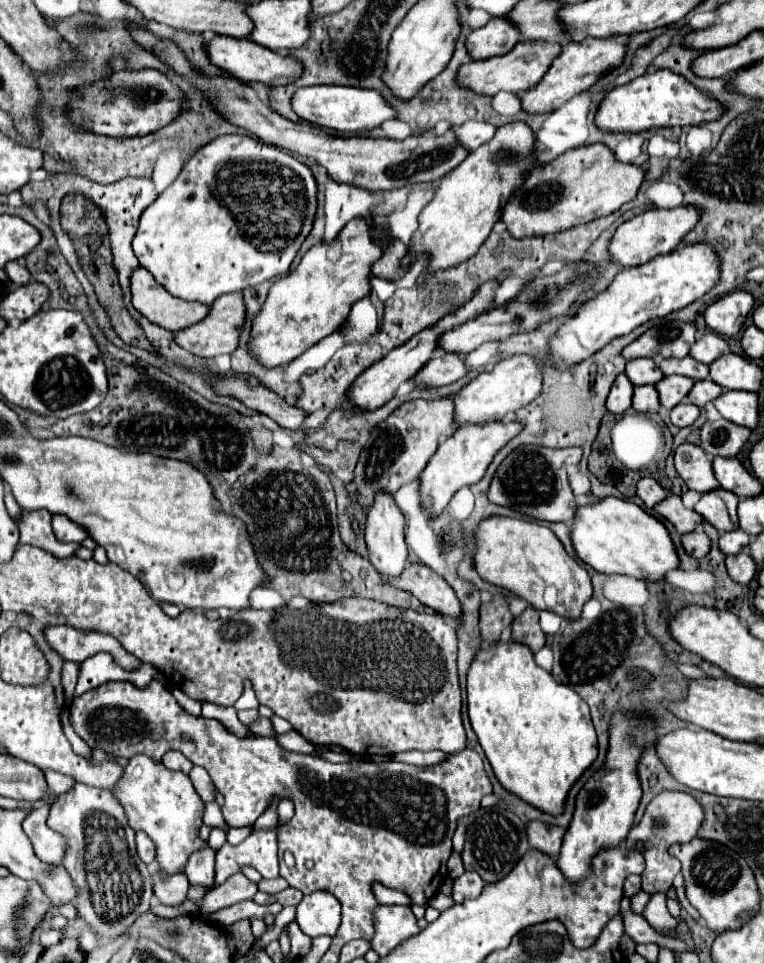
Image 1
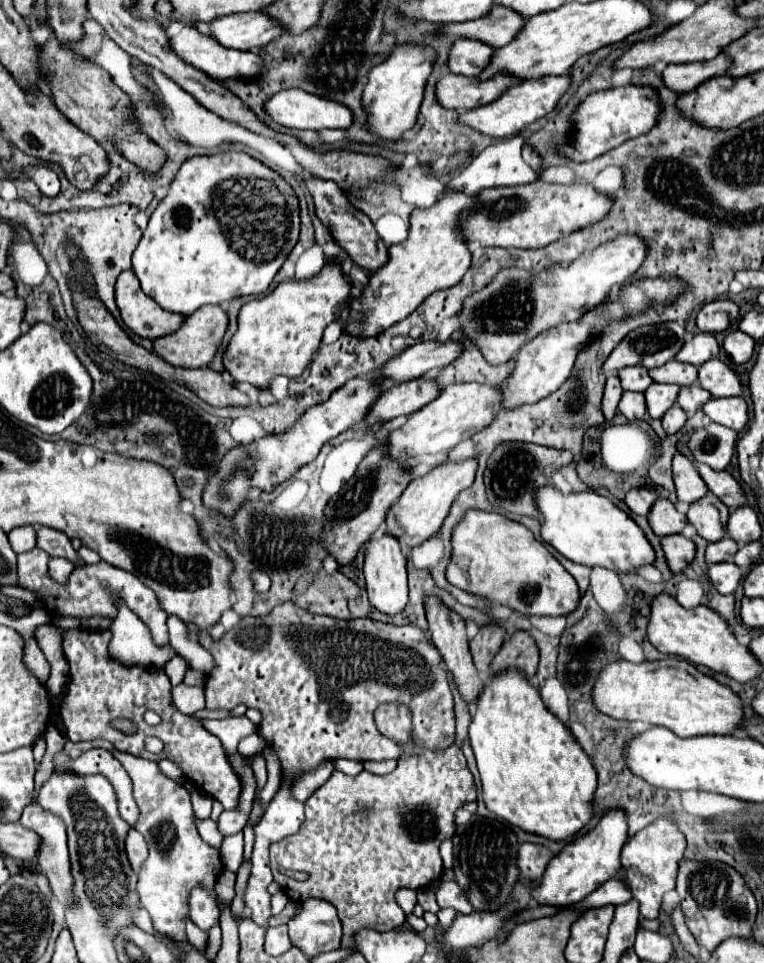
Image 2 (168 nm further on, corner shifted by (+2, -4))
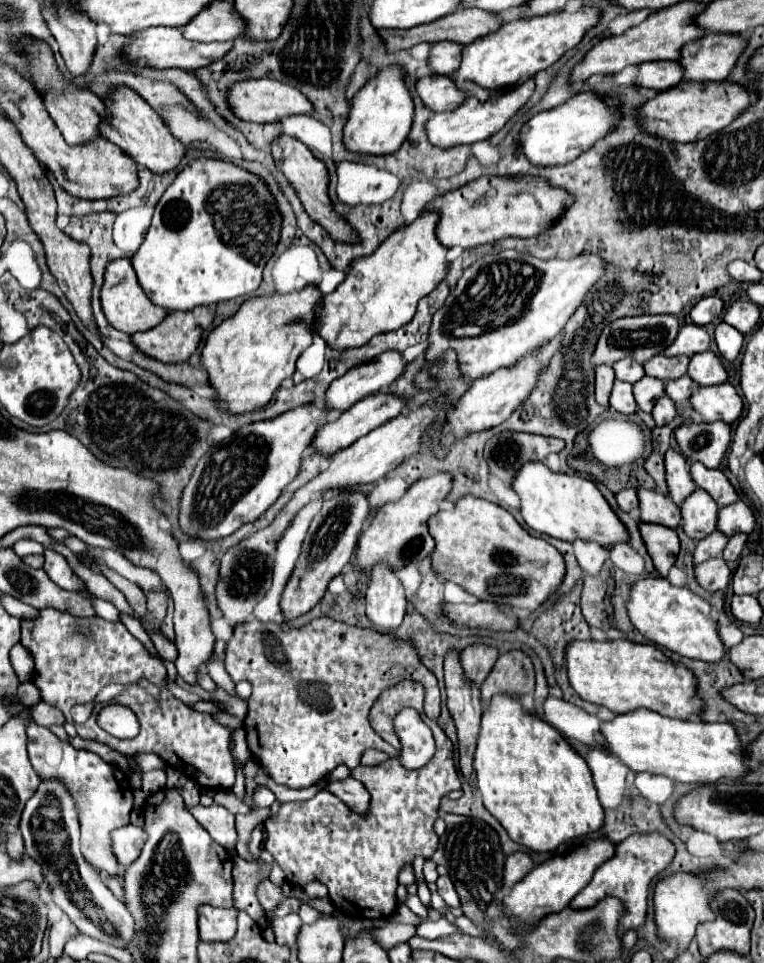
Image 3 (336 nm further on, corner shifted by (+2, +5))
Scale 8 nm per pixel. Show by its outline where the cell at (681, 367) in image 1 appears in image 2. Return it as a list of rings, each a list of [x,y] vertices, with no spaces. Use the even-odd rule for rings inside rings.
[[[671,359],[669,363],[651,369],[649,375],[655,383],[675,383],[679,387],[697,383],[697,367],[689,363],[681,363],[677,359]]]

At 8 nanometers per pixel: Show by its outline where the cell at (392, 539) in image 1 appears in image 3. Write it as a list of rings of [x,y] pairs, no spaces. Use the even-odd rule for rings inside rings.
[[[377,564],[371,570],[371,582],[365,592],[367,616],[379,632],[395,632],[405,616],[405,592],[401,580],[389,564]]]

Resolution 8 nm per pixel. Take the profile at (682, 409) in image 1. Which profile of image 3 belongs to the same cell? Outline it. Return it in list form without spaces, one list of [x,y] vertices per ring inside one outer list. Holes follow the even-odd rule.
[[[663,396],[663,398],[657,400],[657,404],[655,404],[655,408],[653,408],[651,414],[653,414],[657,426],[665,426],[665,424],[669,424],[677,416],[675,402],[669,396]]]

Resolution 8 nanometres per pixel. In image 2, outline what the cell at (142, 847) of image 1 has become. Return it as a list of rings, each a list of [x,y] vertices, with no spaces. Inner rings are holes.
[[[133,827],[129,829],[127,839],[125,839],[125,853],[131,863],[131,869],[139,871],[141,863],[147,859],[147,843],[141,837],[141,833],[137,833],[137,829],[133,829]]]

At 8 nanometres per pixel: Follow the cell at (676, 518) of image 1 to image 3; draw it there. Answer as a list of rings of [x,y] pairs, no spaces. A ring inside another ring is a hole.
[[[639,488],[639,510],[641,520],[665,520],[665,522],[651,522],[651,524],[663,524],[669,528],[677,528],[681,524],[681,510],[679,506],[669,500],[669,496],[663,496],[661,492]]]

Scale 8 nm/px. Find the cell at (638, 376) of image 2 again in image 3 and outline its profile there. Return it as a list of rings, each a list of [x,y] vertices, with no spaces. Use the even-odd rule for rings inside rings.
[[[629,358],[615,362],[615,364],[613,364],[613,370],[615,370],[615,376],[617,376],[617,380],[631,382],[631,384],[639,382],[639,380],[645,376],[645,370],[643,370],[643,366],[641,366],[639,362],[635,362],[635,360],[629,360]]]

